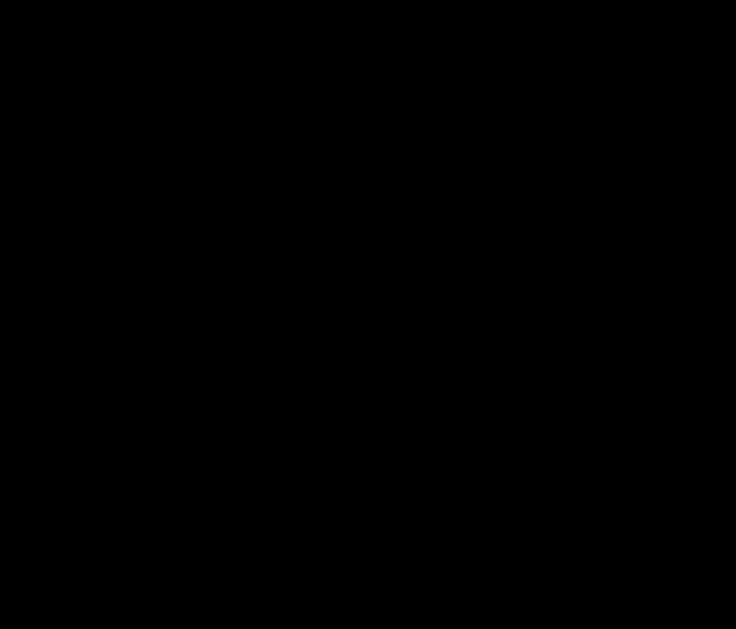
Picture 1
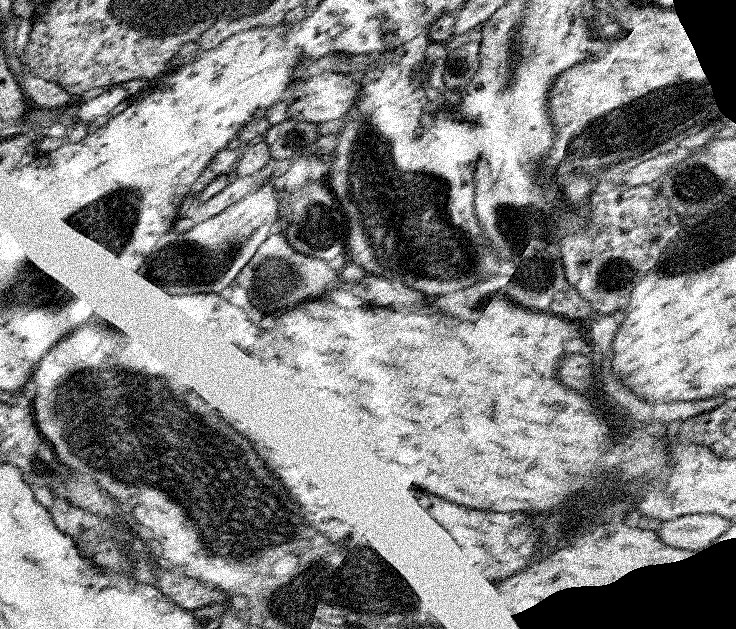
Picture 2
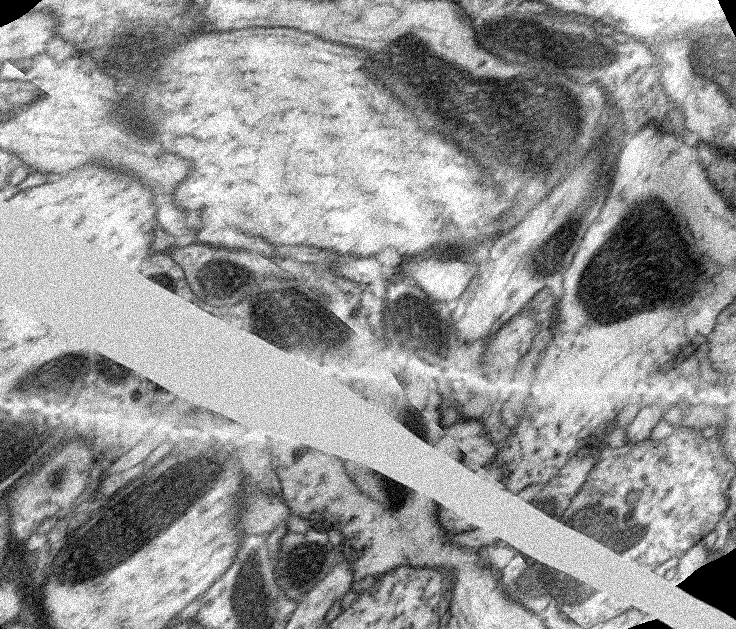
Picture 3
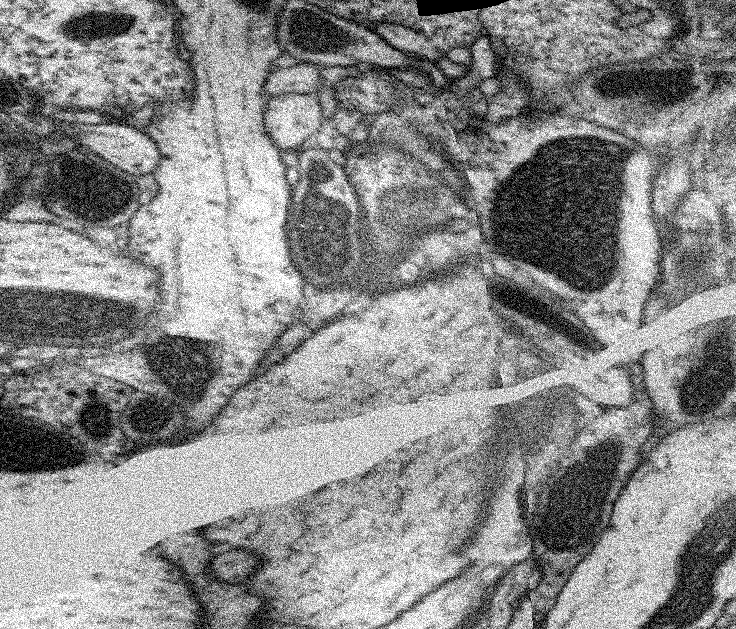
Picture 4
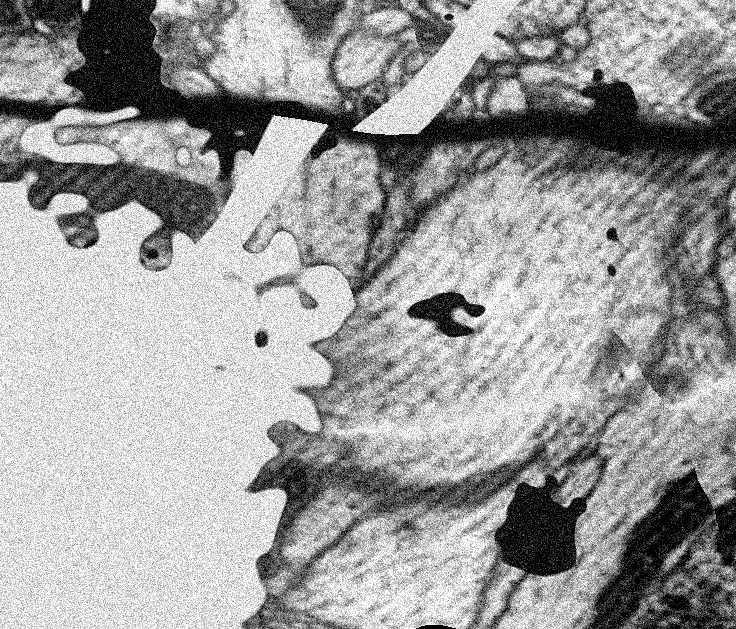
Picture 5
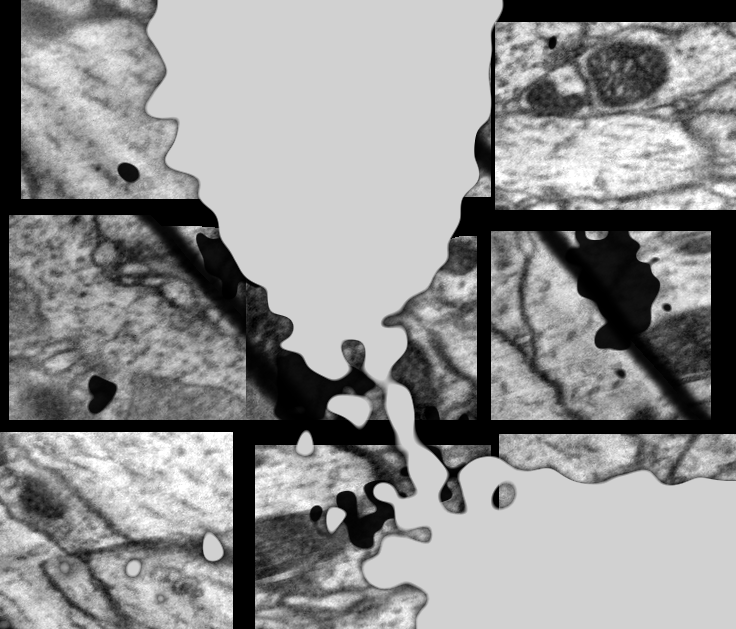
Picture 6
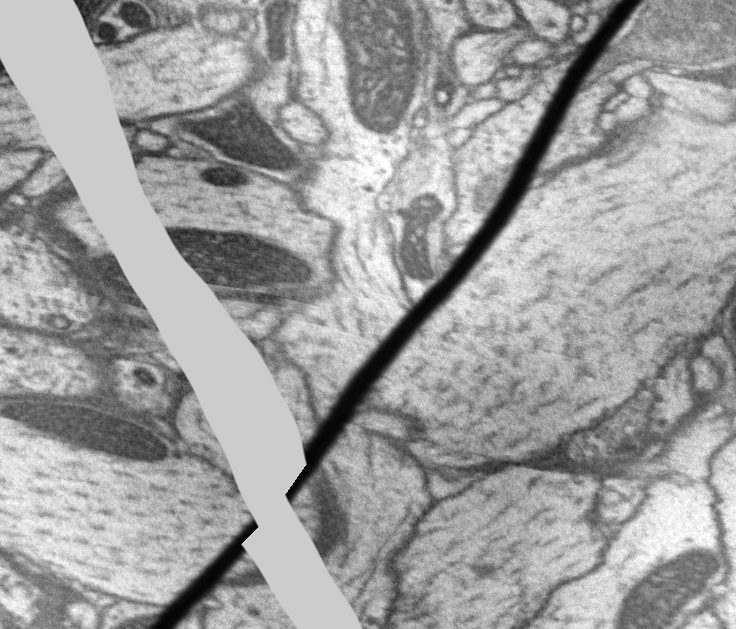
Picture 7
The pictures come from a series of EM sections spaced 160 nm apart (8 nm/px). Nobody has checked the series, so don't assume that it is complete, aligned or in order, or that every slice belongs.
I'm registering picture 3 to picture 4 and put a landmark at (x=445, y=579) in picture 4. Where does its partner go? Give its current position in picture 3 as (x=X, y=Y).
(x=363, y=35)

